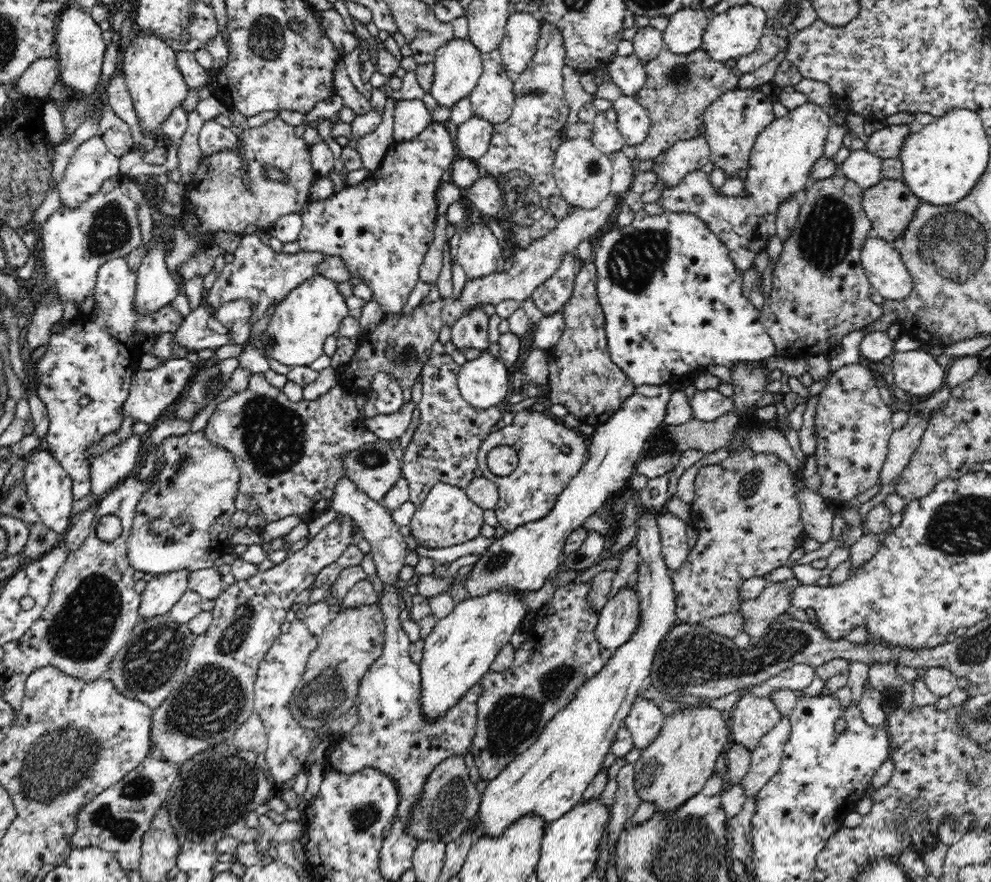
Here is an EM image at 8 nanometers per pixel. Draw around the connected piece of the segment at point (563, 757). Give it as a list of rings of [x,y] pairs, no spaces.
[[[642,509],[637,518],[635,546],[641,558],[634,577],[641,608],[637,631],[628,643],[615,649],[615,654],[607,659],[598,674],[576,691],[572,702],[555,714],[538,740],[489,781],[481,794],[479,810],[472,825],[478,831],[478,840],[482,836],[493,840],[502,838],[503,832],[512,823],[526,815],[542,817],[544,828],[548,828],[551,822],[562,818],[581,802],[584,791],[603,768],[603,760],[611,752],[615,734],[624,724],[644,678],[650,674],[656,648],[667,636],[666,632],[675,625],[676,593],[663,557],[657,523],[661,511]]]

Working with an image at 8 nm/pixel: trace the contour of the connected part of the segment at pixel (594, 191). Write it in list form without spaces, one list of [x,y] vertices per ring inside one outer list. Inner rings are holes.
[[[566,137],[555,150],[554,178],[564,200],[572,206],[590,210],[610,195],[613,167],[608,155],[598,150],[590,138]]]

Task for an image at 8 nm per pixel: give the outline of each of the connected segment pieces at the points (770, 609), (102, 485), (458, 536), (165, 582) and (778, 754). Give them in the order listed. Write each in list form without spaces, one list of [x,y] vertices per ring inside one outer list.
[[[795,576],[777,583],[768,582],[759,597],[741,604],[736,611],[745,616],[745,632],[750,634],[750,638],[758,642],[766,636],[770,625],[768,622],[788,611],[792,605],[792,591],[798,585],[804,584]]]
[[[134,434],[121,444],[98,455],[90,465],[91,493],[105,495],[118,487],[133,471],[144,454],[143,436]]]
[[[446,483],[435,484],[425,502],[417,508],[410,522],[410,530],[419,546],[429,549],[448,548],[464,544],[481,535],[484,526],[484,510],[466,495],[465,489]]]
[[[176,570],[155,575],[148,581],[141,593],[139,618],[152,618],[168,613],[174,603],[189,589],[188,579],[191,572],[192,570]]]
[[[784,715],[780,722],[771,728],[761,739],[759,745],[751,752],[751,767],[747,775],[741,780],[748,797],[756,797],[757,792],[780,770],[785,751],[791,733],[791,722]]]

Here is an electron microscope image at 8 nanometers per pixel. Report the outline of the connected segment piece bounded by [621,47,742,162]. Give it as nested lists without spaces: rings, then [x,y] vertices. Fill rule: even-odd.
[[[664,47],[656,58],[645,63],[645,71],[646,82],[634,97],[648,111],[651,120],[650,132],[642,144],[625,144],[621,148],[628,159],[638,159],[641,162],[656,159],[678,140],[696,137],[706,107],[725,92],[734,90],[742,76],[737,67],[737,59],[720,62],[714,60],[704,48],[680,55]]]

